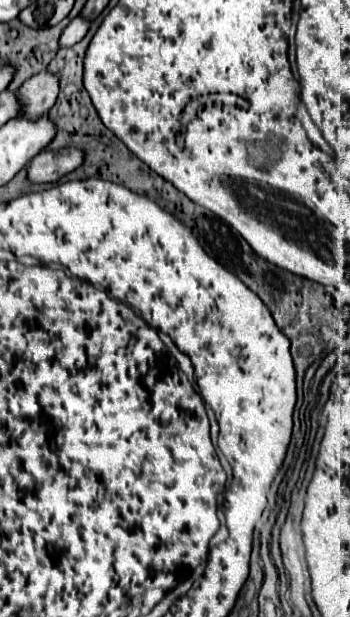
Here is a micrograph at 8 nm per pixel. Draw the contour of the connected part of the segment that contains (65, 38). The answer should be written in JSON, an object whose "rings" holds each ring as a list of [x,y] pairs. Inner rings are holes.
{"rings":[[[74,18],[74,20],[64,28],[64,32],[60,34],[60,48],[68,48],[68,46],[76,44],[80,38],[84,38],[88,26],[90,26],[90,24],[84,22],[84,18]]]}

